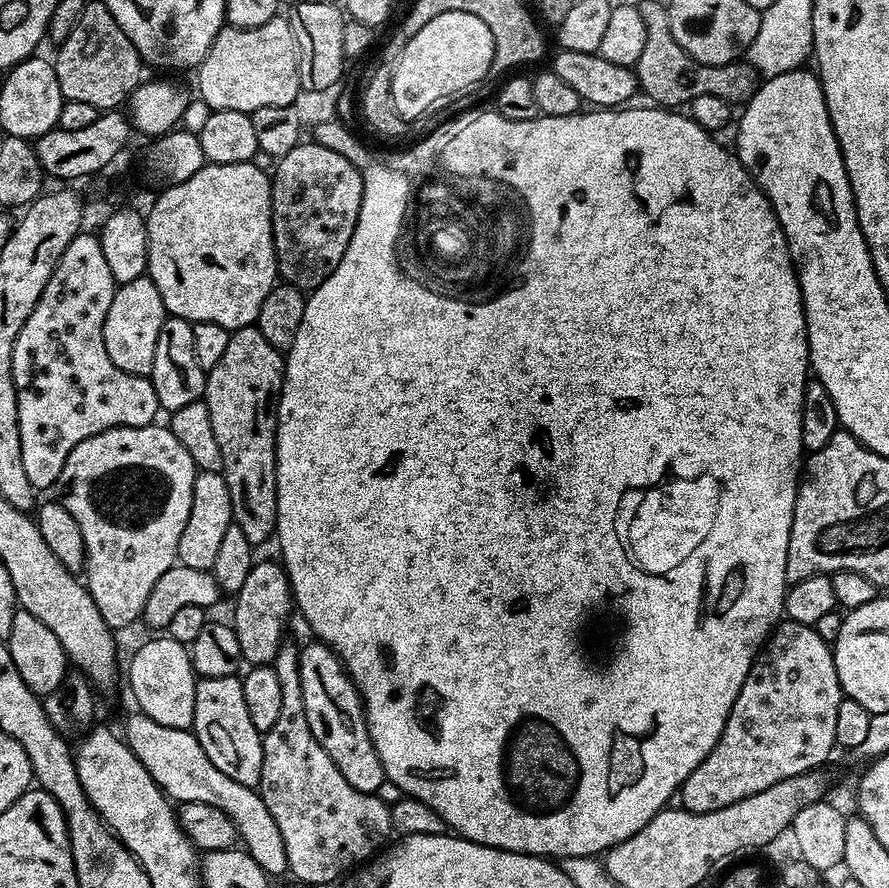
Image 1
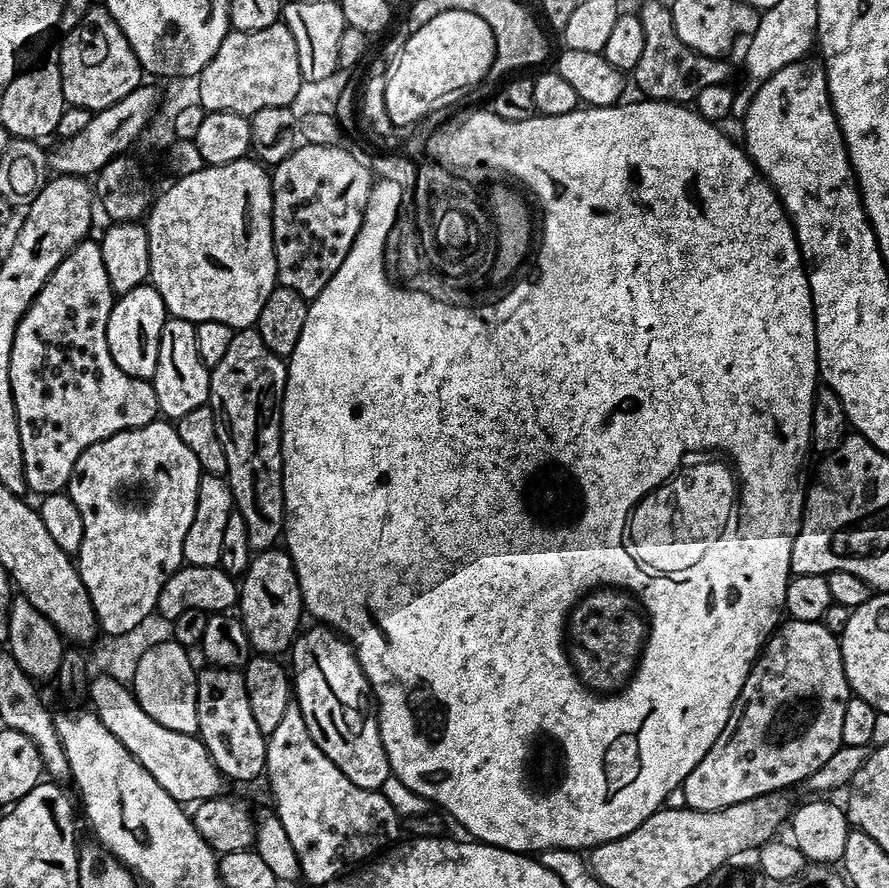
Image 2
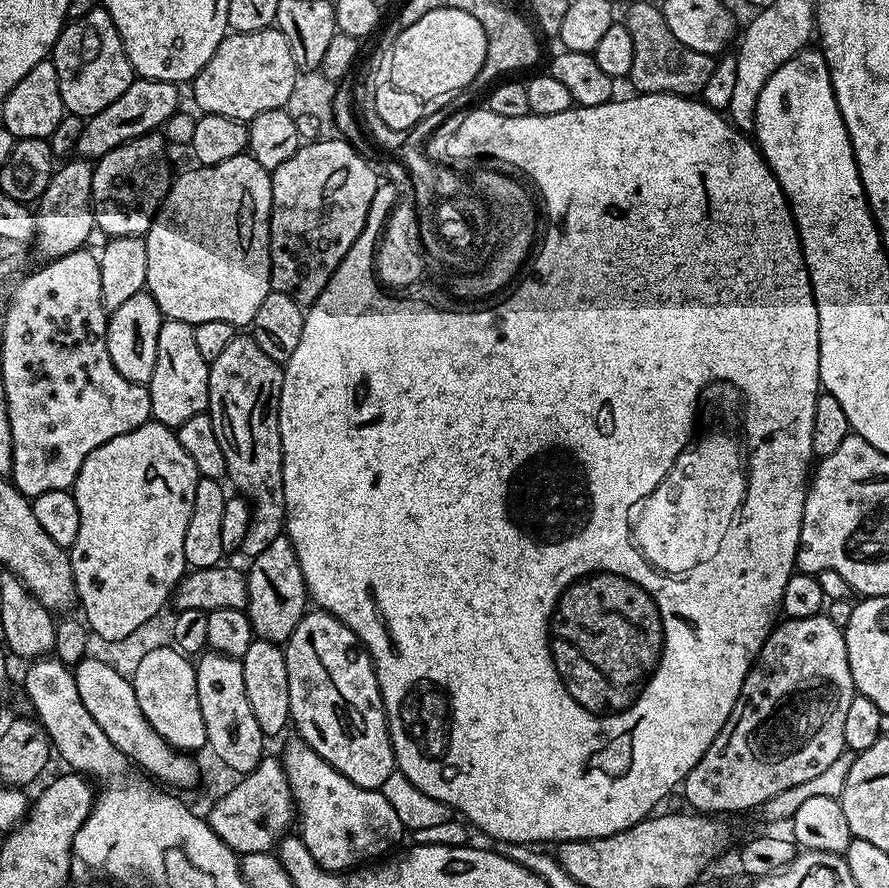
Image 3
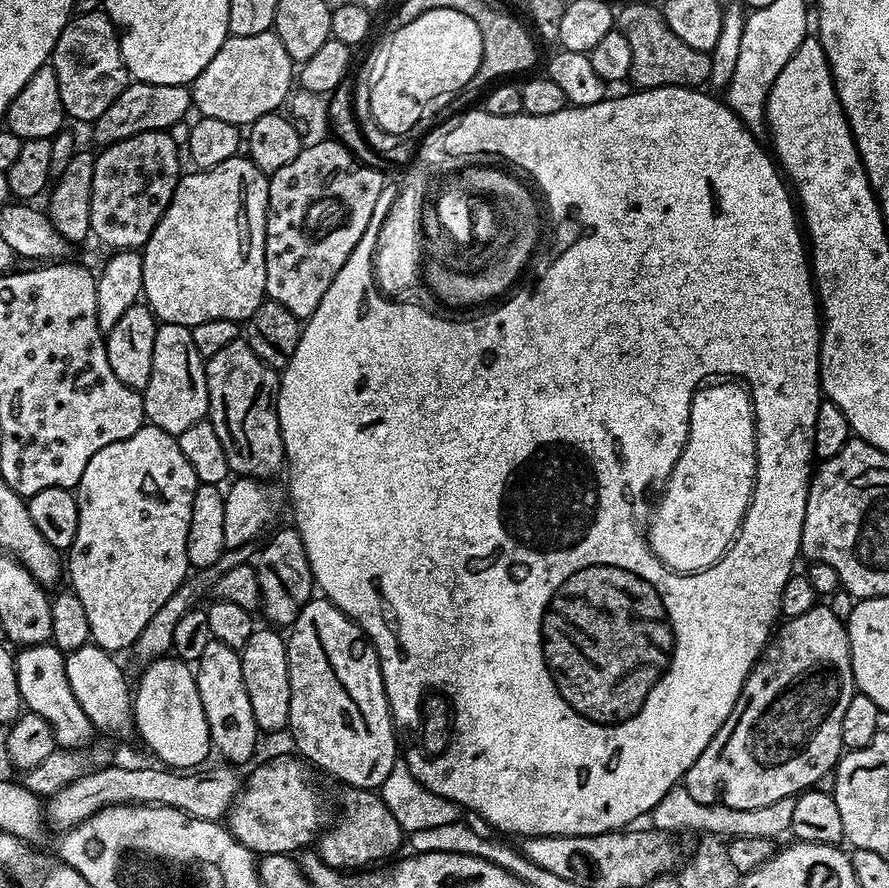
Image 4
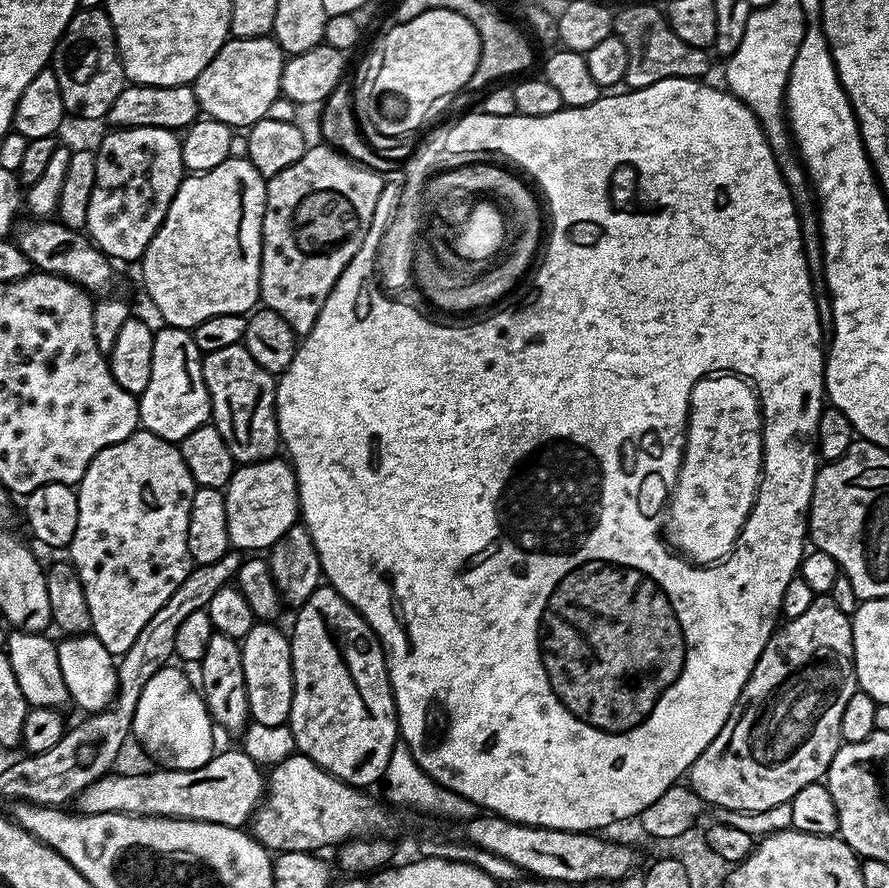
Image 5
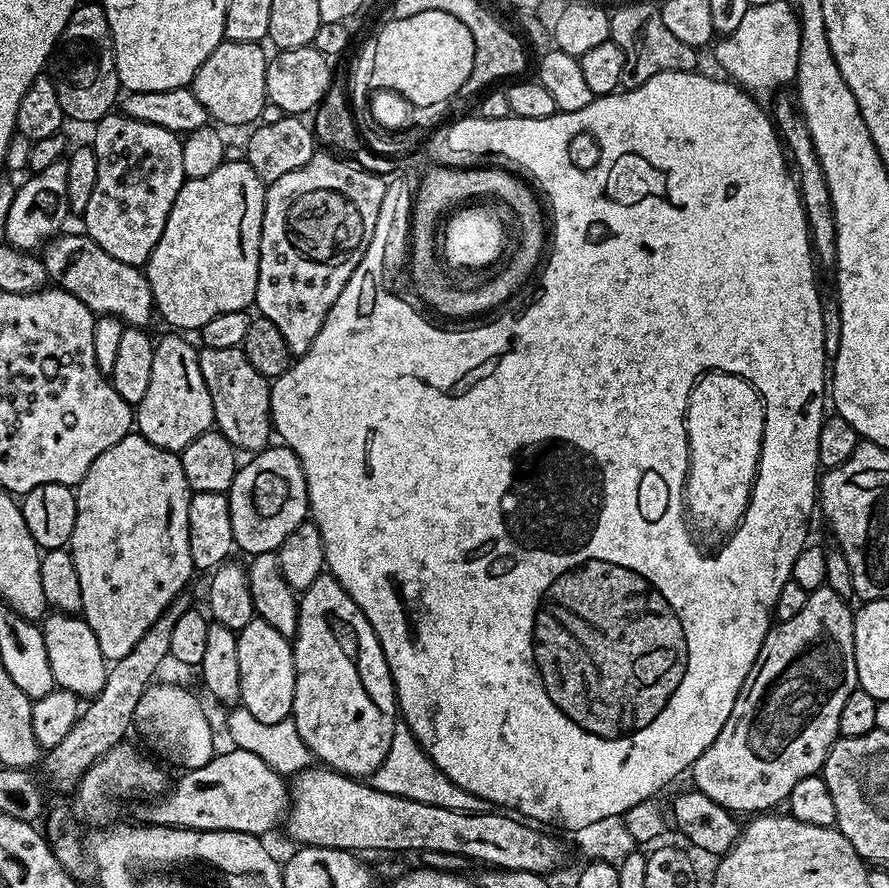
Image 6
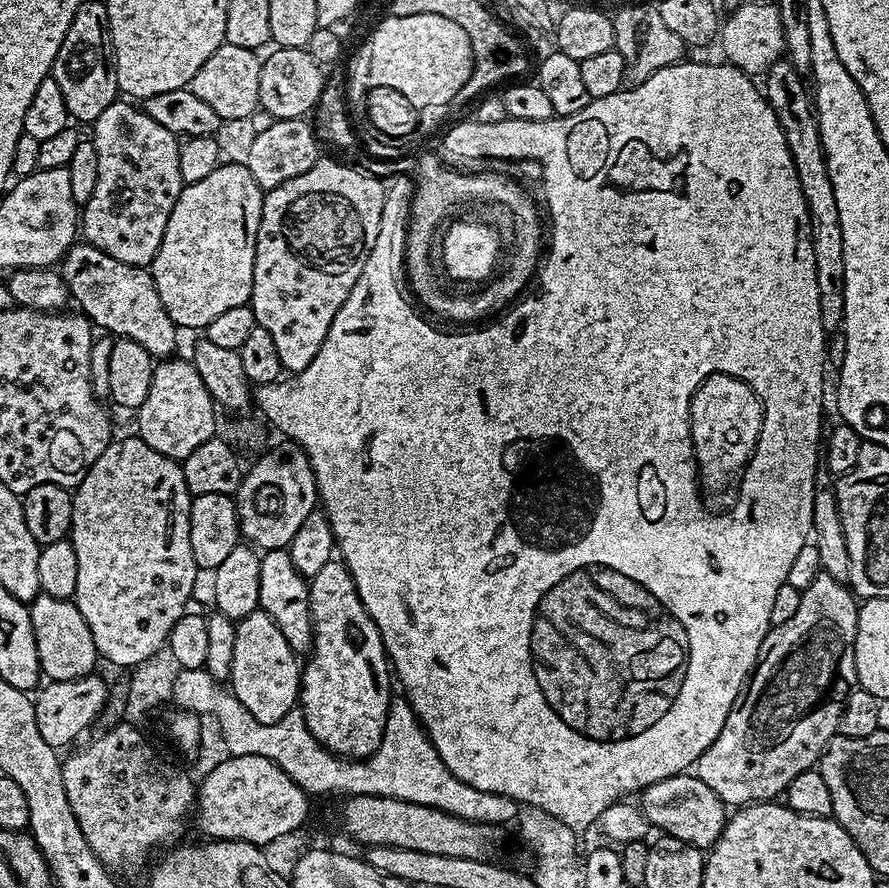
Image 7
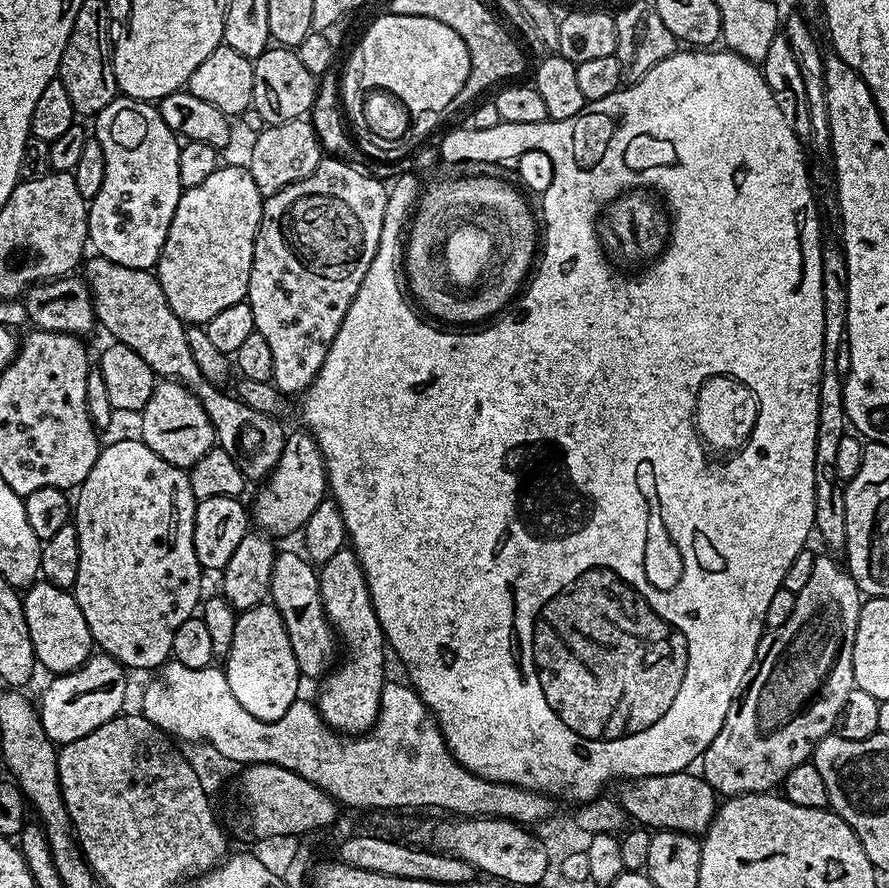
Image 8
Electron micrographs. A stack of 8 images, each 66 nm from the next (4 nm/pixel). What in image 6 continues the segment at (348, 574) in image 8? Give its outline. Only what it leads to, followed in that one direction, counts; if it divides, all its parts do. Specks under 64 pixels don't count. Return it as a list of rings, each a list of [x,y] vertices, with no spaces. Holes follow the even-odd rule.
[[[325,570],[321,572],[318,578],[314,578],[314,582],[310,582],[310,586],[299,597],[298,603],[300,605],[298,626],[295,637],[291,641],[296,681],[294,682],[294,702],[292,703],[290,719],[298,726],[298,734],[302,734],[302,742],[306,742],[306,746],[312,752],[313,757],[321,765],[331,768],[333,772],[341,772],[343,776],[371,778],[378,770],[378,766],[382,766],[382,762],[386,758],[386,750],[390,750],[390,742],[398,727],[396,687],[392,684],[392,675],[388,669],[382,646],[378,642],[366,614],[362,614],[362,610],[358,610],[358,602],[354,602],[354,598],[350,598],[350,594],[346,594],[346,590],[338,582],[338,578],[334,578],[331,572]]]

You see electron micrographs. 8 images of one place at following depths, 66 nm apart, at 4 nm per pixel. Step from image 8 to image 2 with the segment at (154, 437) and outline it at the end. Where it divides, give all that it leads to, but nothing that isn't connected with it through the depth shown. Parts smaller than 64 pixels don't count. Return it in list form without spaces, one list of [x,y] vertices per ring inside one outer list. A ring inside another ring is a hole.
[[[170,318],[162,326],[162,338],[158,342],[158,366],[151,381],[158,398],[159,415],[172,422],[208,402],[210,369],[202,362],[202,358],[198,358],[198,345],[194,342],[195,329],[196,325],[191,320]]]

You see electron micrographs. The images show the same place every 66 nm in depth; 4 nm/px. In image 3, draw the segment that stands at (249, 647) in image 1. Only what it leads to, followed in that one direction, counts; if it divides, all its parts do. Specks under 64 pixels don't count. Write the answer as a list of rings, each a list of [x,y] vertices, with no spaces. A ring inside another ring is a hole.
[[[286,534],[275,538],[270,546],[250,560],[246,568],[248,577],[248,620],[253,633],[259,639],[283,645],[294,634],[294,626],[302,622],[310,608],[308,587],[302,578],[302,566],[298,566],[298,554],[294,554],[292,539]]]

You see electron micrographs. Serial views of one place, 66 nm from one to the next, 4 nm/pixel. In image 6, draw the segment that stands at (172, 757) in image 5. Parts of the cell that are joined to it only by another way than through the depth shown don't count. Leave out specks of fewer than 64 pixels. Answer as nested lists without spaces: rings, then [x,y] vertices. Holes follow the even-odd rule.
[[[151,683],[139,699],[133,716],[135,734],[137,732],[153,748],[151,751],[161,761],[169,760],[177,764],[180,770],[206,766],[214,755],[212,724],[192,690],[188,686]]]

